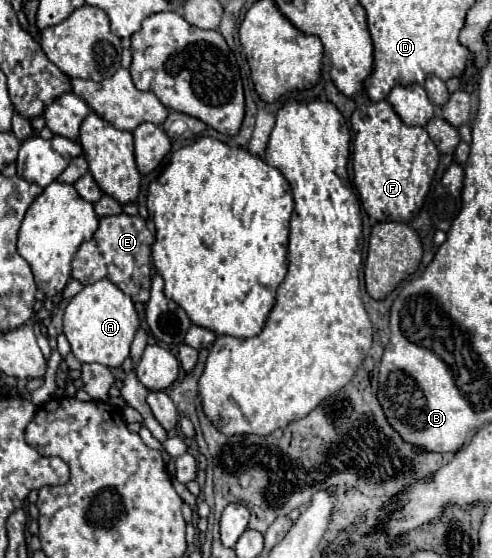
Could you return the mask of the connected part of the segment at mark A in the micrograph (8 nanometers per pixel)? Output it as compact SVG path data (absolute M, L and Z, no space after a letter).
M101 279L93 285L85 285L69 301L63 315L63 333L71 343L73 355L81 363L101 363L109 369L119 369L129 357L129 347L139 325L141 321L131 297L127 297L117 285L107 279Z

